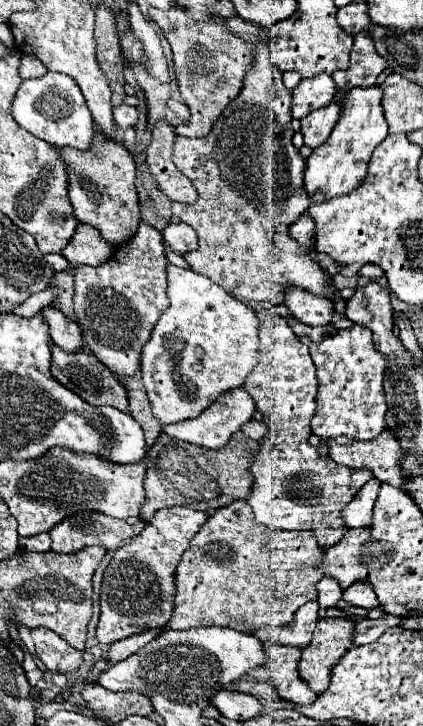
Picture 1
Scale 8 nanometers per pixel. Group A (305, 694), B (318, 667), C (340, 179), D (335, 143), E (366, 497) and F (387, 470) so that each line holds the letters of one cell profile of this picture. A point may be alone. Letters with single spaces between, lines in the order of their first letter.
A
B
C D
E
F

